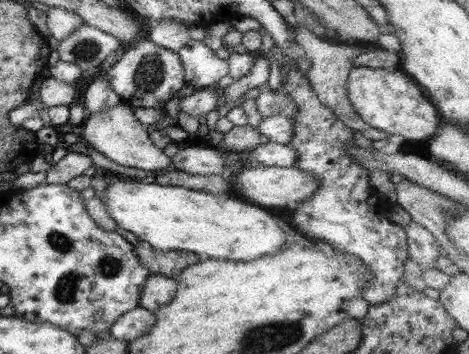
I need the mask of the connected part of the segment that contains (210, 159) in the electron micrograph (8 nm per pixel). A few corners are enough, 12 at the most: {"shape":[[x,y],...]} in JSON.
{"shape":[[195,144],[171,157],[191,175],[221,174],[223,151]]}

